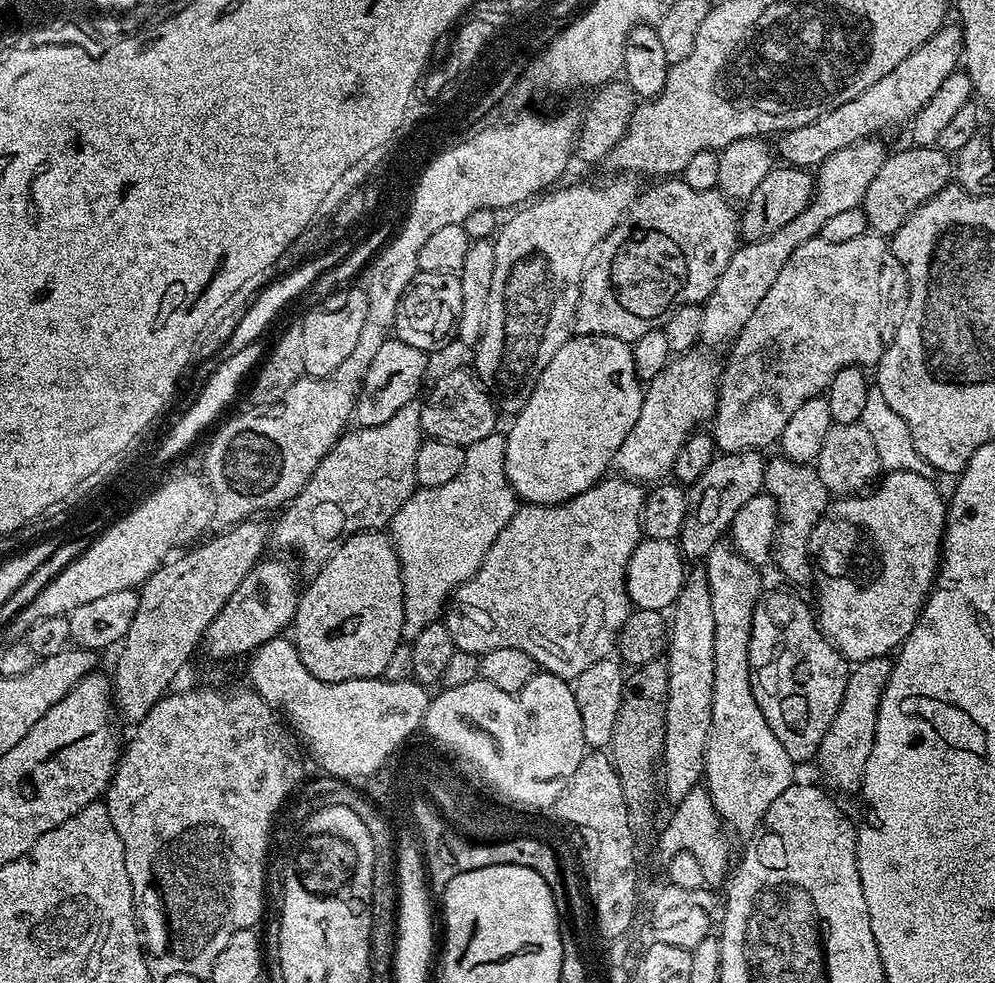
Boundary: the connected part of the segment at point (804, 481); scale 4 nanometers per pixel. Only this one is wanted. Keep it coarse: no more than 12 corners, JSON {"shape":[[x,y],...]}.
{"shape":[[769,459],[763,491],[779,520],[771,563],[810,572],[808,539],[830,493],[812,464]]}

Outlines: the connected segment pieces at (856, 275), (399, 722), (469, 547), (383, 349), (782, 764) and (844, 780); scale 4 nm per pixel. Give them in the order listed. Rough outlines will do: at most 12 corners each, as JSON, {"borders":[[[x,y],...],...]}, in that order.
{"borders":[[[808,240],[723,361],[721,453],[875,366],[894,257]],[[286,636],[249,685],[329,776],[371,776],[408,738],[397,681],[314,678]],[[494,431],[394,514],[404,636],[439,621],[516,513]],[[382,342],[354,413],[382,426],[421,395],[429,357],[406,342]],[[728,542],[702,560],[714,698],[702,784],[751,834],[794,783],[750,682],[760,572]],[[888,656],[849,671],[814,757],[829,789],[861,791]]]}

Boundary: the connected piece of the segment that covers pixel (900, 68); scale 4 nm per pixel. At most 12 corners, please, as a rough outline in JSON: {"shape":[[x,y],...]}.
{"shape":[[945,23],[858,98],[779,137],[808,170],[907,125],[957,71],[964,33]]}

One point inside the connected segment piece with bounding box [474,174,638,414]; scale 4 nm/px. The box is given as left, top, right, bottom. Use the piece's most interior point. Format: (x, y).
(539, 262)

